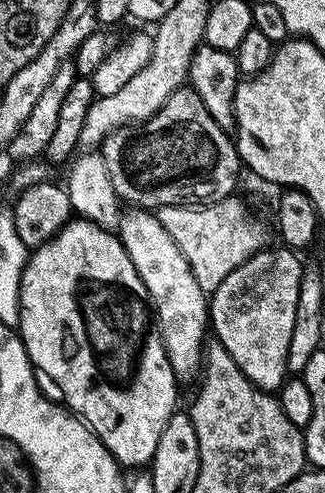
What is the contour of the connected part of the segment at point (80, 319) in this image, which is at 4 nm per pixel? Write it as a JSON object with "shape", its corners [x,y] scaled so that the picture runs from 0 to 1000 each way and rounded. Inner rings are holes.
{"shape":[[[249,440],[206,452],[178,477],[114,503],[89,519],[68,556],[62,686],[92,734],[178,783],[182,797],[203,807],[200,824],[298,882],[354,935],[388,951],[458,949],[480,927],[492,884],[551,832],[554,773],[517,732],[446,598],[449,582],[372,483]]]}

